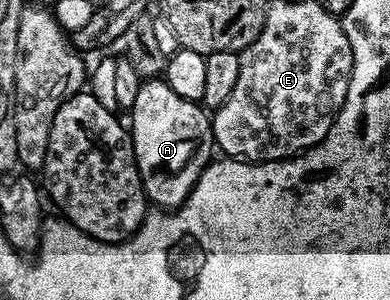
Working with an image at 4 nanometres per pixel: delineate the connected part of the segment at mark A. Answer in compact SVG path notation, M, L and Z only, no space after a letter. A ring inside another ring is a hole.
M158 77L142 82L131 115L133 152L146 200L157 209L181 207L193 192L205 166L214 158L213 125L206 108L200 102L179 97L164 78Z

